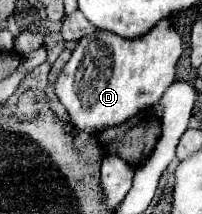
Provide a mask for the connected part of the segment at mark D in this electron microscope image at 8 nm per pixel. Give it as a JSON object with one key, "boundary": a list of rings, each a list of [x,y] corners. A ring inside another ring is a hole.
{"boundary":[[[168,19],[160,21],[152,33],[140,39],[122,39],[110,31],[82,37],[54,83],[74,131],[94,137],[108,127],[122,125],[144,107],[158,103],[176,79],[180,55],[182,39]]]}

